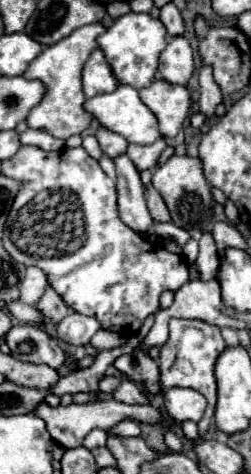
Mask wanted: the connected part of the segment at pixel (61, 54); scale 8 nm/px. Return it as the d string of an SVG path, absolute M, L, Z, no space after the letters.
M101 24L97 26L81 26L81 30L75 30L69 34L69 38L63 38L57 42L57 46L47 46L43 52L29 64L25 70L27 80L41 80L45 84L45 94L43 100L29 112L27 116L27 126L45 130L53 138L67 140L73 134L81 134L91 126L91 116L83 110L85 94L81 90L81 70L89 54L97 48L97 36L103 34L105 28Z

